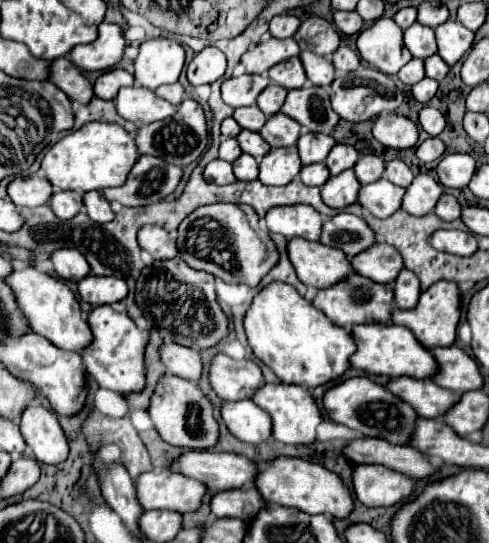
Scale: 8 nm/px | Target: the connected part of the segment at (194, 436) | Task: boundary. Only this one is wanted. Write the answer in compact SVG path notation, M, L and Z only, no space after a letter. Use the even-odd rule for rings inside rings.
M163 374L151 394L149 408L147 408L153 426L157 428L159 436L179 448L191 448L191 450L207 450L217 444L219 440L219 426L213 418L213 406L203 396L203 392L197 388L197 384L191 384L189 380L183 380L179 376ZM193 408L193 422L189 420Z

